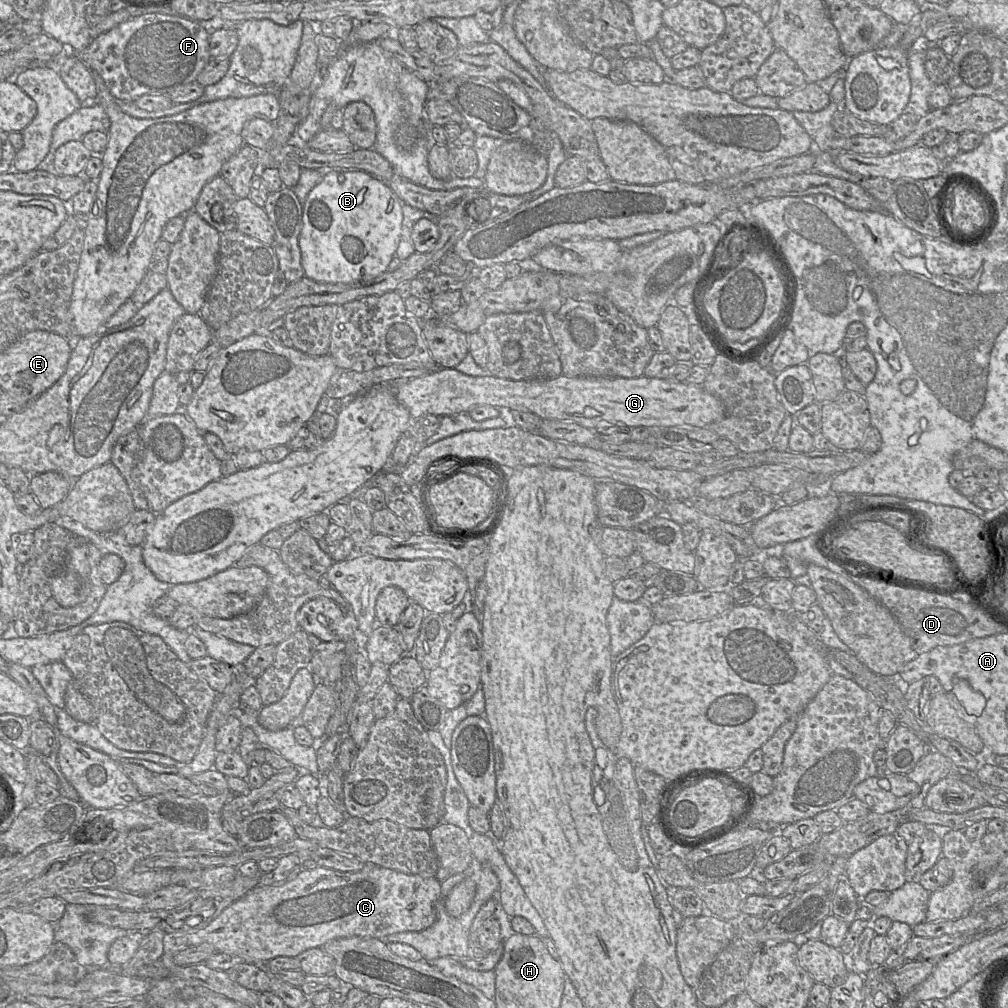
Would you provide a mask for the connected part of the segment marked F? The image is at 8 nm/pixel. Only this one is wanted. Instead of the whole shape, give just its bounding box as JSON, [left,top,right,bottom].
[79,13,211,102]

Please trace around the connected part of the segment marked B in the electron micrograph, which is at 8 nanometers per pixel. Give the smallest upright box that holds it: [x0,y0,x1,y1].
[299,171,402,284]

